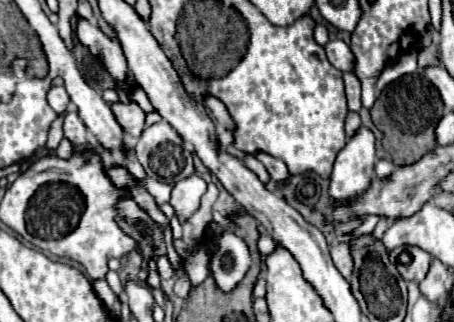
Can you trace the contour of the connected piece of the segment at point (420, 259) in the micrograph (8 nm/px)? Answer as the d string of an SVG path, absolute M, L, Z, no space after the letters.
M400 246L390 252L390 262L396 264L404 280L422 282L428 274L432 256L418 246Z

